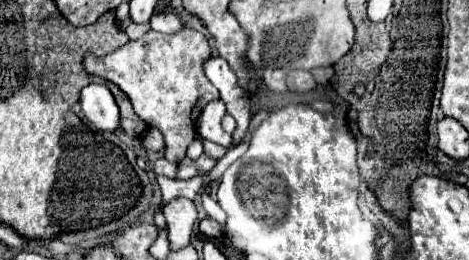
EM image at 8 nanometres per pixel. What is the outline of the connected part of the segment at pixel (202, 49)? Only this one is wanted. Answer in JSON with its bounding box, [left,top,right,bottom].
[84,28,220,162]

